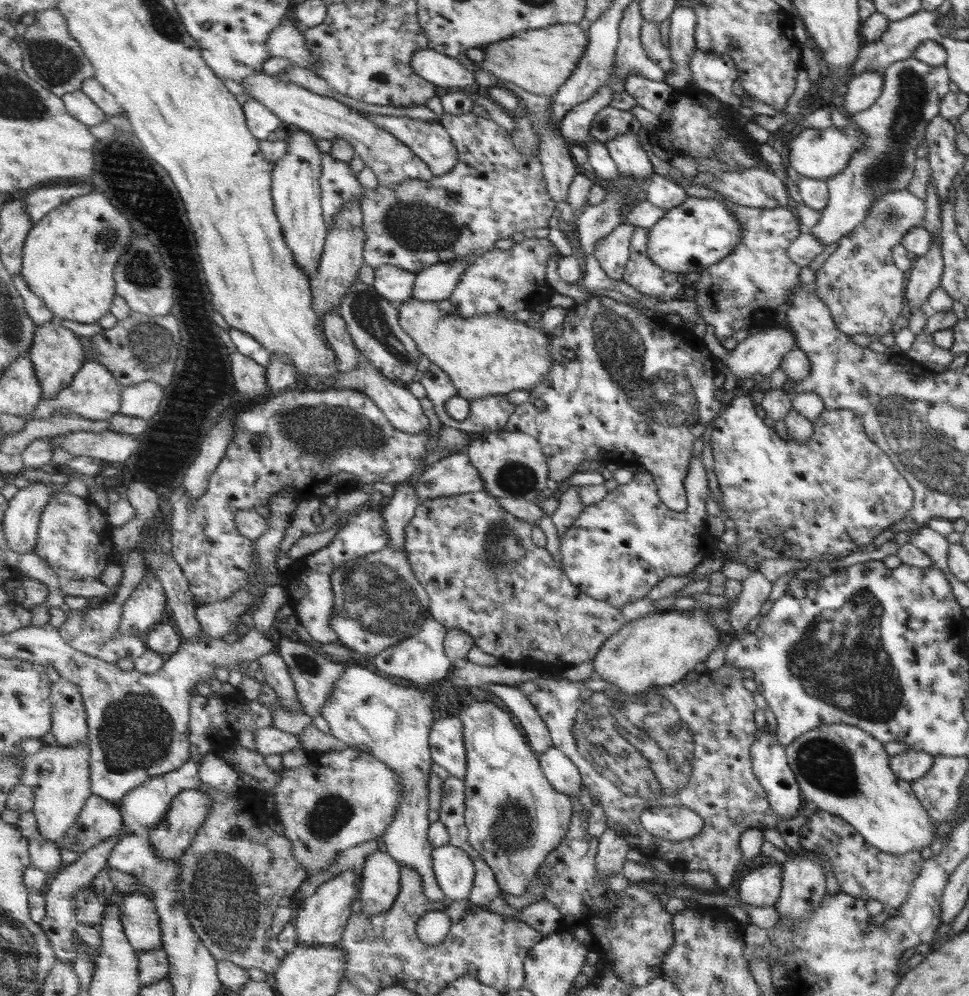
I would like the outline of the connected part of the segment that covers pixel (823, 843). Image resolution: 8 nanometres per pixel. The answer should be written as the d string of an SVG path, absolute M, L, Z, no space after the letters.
M818 809L802 824L798 831L798 842L801 848L823 853L829 861L832 875L839 890L853 898L878 900L891 911L894 911L906 897L911 883L921 868L922 860L919 851L907 854L886 854L867 844L863 837L842 818Z

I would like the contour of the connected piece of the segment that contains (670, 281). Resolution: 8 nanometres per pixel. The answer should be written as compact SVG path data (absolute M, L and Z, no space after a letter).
M637 228L631 242L631 255L623 275L623 284L661 300L687 296L685 276L663 270L649 256L649 230Z

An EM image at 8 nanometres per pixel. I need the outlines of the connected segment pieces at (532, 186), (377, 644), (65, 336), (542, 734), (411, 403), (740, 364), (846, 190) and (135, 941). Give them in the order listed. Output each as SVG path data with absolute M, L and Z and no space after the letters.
M472 112L461 115L445 113L439 122L450 133L458 149L459 163L449 173L435 175L433 181L404 181L396 188L378 183L375 189L366 189L362 200L367 234L364 259L374 269L392 264L419 274L437 263L451 264L461 261L463 257L494 250L497 240L511 239L513 234L529 228L549 229L549 218L556 211L557 201L547 188L539 157L523 154L515 147L512 134L490 118L481 118Z
M393 547L346 562L334 570L331 579L336 601L331 627L350 651L373 656L382 654L419 633L432 616L431 600L416 578L409 557Z
M56 319L37 326L34 344L28 354L34 362L39 380L42 380L42 398L54 398L63 389L71 386L75 375L83 368L87 360L85 346L81 344L81 336Z
M487 684L484 688L485 690L491 690L491 692L495 692L495 694L491 694L491 696L495 695L500 698L504 702L505 706L509 708L510 712L515 715L515 718L520 721L521 727L523 727L525 730L528 742L536 753L541 755L554 746L554 742L549 728L547 728L547 724L543 721L542 716L538 714L538 710L535 708L534 703L527 698L527 695L519 688L519 686L507 686L506 684Z
M360 352L358 368L351 372L340 373L337 379L333 388L363 391L377 403L377 406L390 419L390 423L399 430L406 431L409 434L419 434L424 430L429 433L428 428L431 428L431 422L421 408L421 400L417 396L413 396L413 392L409 391L407 385L399 385L385 377L381 369L377 368L362 352Z
M785 323L775 324L754 335L747 334L743 341L737 343L731 350L725 350L713 334L713 326L707 324L700 330L700 337L707 350L717 359L721 359L729 372L735 376L735 380L741 387L745 387L758 378L768 376L775 368L778 368L779 361L783 356L795 347L795 341L792 332L787 328Z
M912 56L905 60L893 62L882 71L883 84L879 97L865 111L849 116L853 126L861 130L863 145L852 154L845 168L838 174L824 180L828 190L827 204L820 210L820 218L816 224L807 228L821 245L829 245L841 239L846 233L854 230L867 214L869 206L875 198L891 191L906 189L913 178L914 162L917 160L915 150L924 141L924 131L927 123L938 115L939 101L947 94L949 77L947 69L941 66L929 66Z
M138 891L121 893L115 899L115 902L117 902L117 906L122 910L122 923L126 935L138 952L164 949L163 931L155 901L151 901L146 895Z

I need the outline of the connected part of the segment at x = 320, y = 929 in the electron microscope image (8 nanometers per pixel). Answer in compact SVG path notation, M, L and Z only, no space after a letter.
M349 870L344 871L325 881L318 888L318 891L304 900L304 907L291 915L290 922L293 922L298 930L298 945L321 946L336 944L341 940L345 926L349 922L349 916L353 914L351 904L357 898L357 875Z

